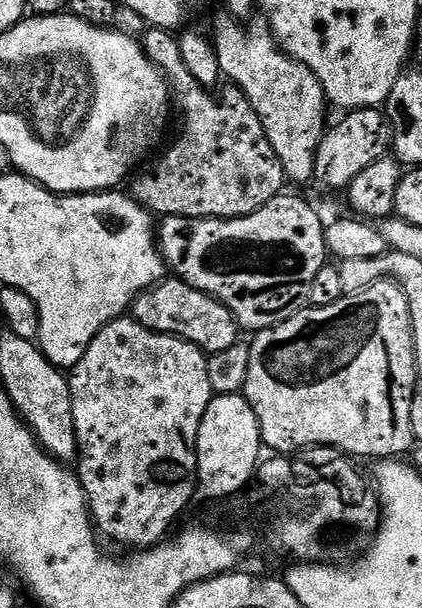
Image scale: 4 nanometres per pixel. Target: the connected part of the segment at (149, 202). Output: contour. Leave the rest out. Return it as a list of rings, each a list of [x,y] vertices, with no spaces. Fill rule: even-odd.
[[[163,27],[148,28],[145,36],[142,36],[142,47],[150,62],[164,73],[171,103],[175,111],[176,108],[180,111],[184,121],[180,124],[176,141],[165,150],[164,157],[153,168],[146,169],[140,177],[137,175],[131,181],[132,199],[160,218],[185,216],[195,220],[236,220],[240,216],[267,209],[279,197],[276,195],[286,185],[286,177],[282,162],[278,162],[278,154],[274,154],[274,146],[270,146],[270,138],[266,138],[266,130],[254,106],[250,106],[243,90],[235,86],[228,86],[220,97],[211,96],[214,94],[200,85],[183,64],[177,37],[164,31]]]

